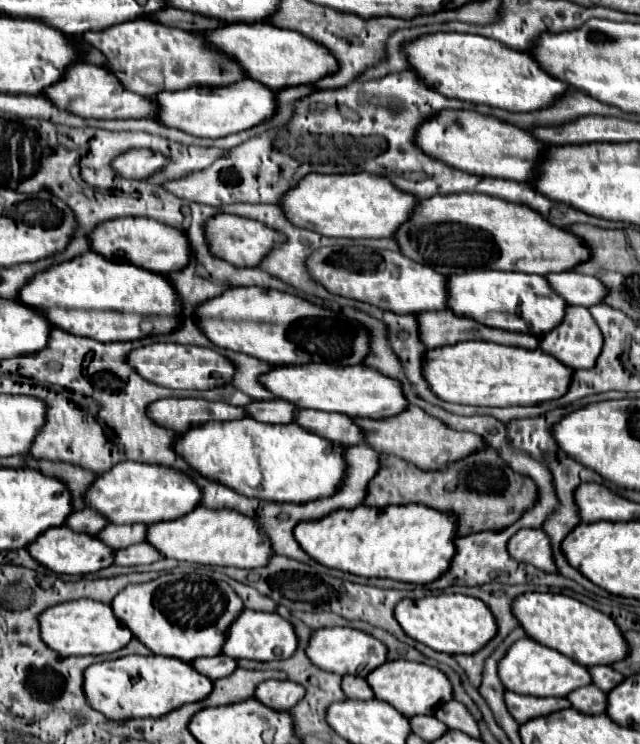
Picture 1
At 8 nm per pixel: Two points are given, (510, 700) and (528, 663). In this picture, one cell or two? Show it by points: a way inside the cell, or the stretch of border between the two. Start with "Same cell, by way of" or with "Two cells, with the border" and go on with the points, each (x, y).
Two cells, with the border (506, 691), (516, 692), (517, 694), (527, 696), (536, 696), (542, 699), (545, 699), (546, 697), (567, 697)

